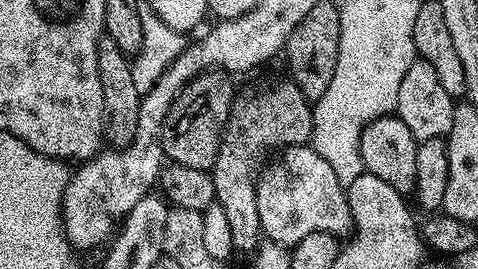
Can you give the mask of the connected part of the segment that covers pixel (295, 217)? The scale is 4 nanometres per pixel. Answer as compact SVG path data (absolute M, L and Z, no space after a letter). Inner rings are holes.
M310 144L284 148L281 155L283 155L283 165L277 166L275 173L260 172L256 181L257 213L260 215L262 236L278 245L293 247L301 243L305 235L313 235L313 231L325 231L336 235L350 234L353 226L347 202L347 190L337 179L333 167L329 167L329 163L325 163L325 159L321 159L319 152L312 149Z

